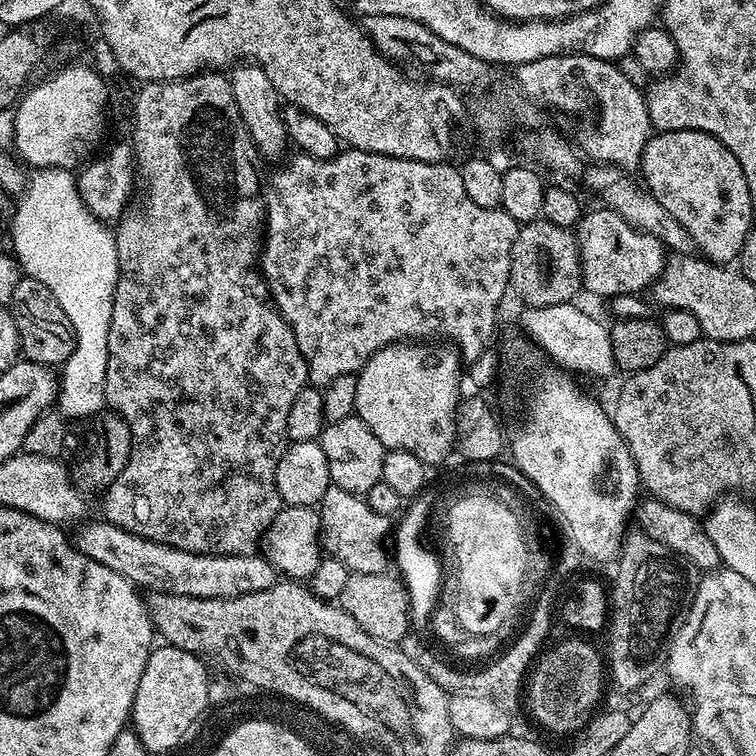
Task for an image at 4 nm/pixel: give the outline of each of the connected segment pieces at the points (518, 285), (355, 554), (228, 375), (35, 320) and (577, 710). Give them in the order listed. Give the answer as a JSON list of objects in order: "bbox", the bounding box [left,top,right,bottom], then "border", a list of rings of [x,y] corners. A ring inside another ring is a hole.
[{"bbox":[510,218,582,307],"border":[[[543,218],[520,225],[520,233],[518,238],[514,238],[514,250],[510,258],[510,288],[530,307],[575,301],[576,295],[582,292],[580,251],[575,231],[554,226],[554,222]]]},{"bbox":[318,486,394,574],"border":[[[329,486],[326,494],[322,494],[318,511],[320,513],[320,539],[323,551],[327,555],[338,558],[338,562],[342,562],[348,567],[349,573],[378,574],[389,567],[388,556],[390,560],[390,552],[389,549],[388,552],[384,549],[384,543],[387,540],[389,543],[390,533],[394,528],[393,521],[387,516],[377,514],[375,510],[370,510],[368,501],[363,495],[351,492],[350,490],[342,490],[335,486]]]},{"bbox":[102,70,308,556],"border":[[[201,70],[196,75],[186,76],[182,80],[157,80],[155,82],[145,83],[141,88],[144,89],[136,96],[136,156],[134,152],[134,164],[138,169],[139,179],[140,176],[144,179],[144,209],[139,212],[135,206],[129,207],[121,215],[114,228],[120,273],[118,274],[118,282],[114,290],[112,313],[110,314],[104,400],[105,405],[111,411],[115,412],[117,416],[121,416],[126,422],[126,426],[130,426],[132,453],[122,470],[122,474],[118,474],[118,478],[114,478],[112,485],[103,493],[104,512],[102,512],[102,516],[109,524],[118,526],[127,532],[138,534],[142,538],[150,538],[150,534],[166,534],[166,526],[190,526],[184,532],[184,536],[182,536],[182,540],[186,538],[184,548],[188,551],[206,554],[207,556],[250,556],[257,551],[258,545],[263,541],[264,534],[267,532],[270,522],[274,522],[274,518],[280,513],[282,501],[278,494],[278,486],[276,485],[276,471],[278,470],[278,462],[290,443],[286,418],[290,418],[290,406],[294,406],[294,398],[298,398],[298,394],[308,384],[308,367],[302,358],[302,350],[298,350],[298,342],[294,338],[294,330],[290,330],[286,318],[276,309],[275,304],[272,303],[272,295],[268,292],[268,284],[264,281],[264,277],[258,267],[258,261],[262,251],[262,225],[266,220],[264,196],[262,195],[262,176],[260,180],[255,166],[252,165],[256,158],[258,159],[258,151],[252,142],[251,134],[248,133],[247,126],[243,124],[242,116],[238,112],[237,103],[234,102],[234,91],[231,89],[229,77],[223,71]],[[194,488],[204,488],[202,490],[204,494],[202,494],[202,498],[200,498],[200,494],[196,494],[196,510],[194,510],[194,518],[190,520],[190,502],[194,502]]]},{"bbox":[10,275,76,366],"border":[[[21,275],[14,288],[10,303],[14,326],[18,326],[20,351],[23,359],[35,364],[63,366],[76,349],[76,335],[70,326],[70,318],[66,318],[66,310],[58,306],[58,298],[50,294],[50,290],[38,278]]]},{"bbox":[526,639,606,736],"border":[[[587,639],[577,643],[564,644],[557,648],[548,648],[552,656],[545,651],[535,661],[526,684],[526,700],[532,716],[548,732],[557,732],[564,736],[575,734],[592,719],[594,713],[601,707],[600,695],[604,692],[604,676],[606,680],[606,664],[596,653],[594,645]]]}]

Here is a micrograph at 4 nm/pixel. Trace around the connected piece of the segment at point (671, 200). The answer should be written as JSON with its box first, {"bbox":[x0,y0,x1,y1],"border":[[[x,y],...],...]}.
{"bbox":[639,130,754,265],"border":[[[694,130],[656,132],[648,138],[639,171],[644,172],[647,191],[686,226],[686,234],[708,251],[707,259],[723,265],[735,261],[746,234],[753,231],[754,209],[750,206],[750,190],[738,158],[718,138]]]}

